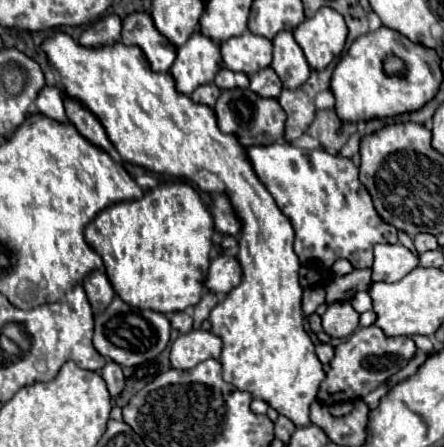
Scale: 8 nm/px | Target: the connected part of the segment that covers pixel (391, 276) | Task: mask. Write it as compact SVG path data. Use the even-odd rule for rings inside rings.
M376 245L374 247L374 265L372 281L396 283L418 267L418 257L402 245Z

